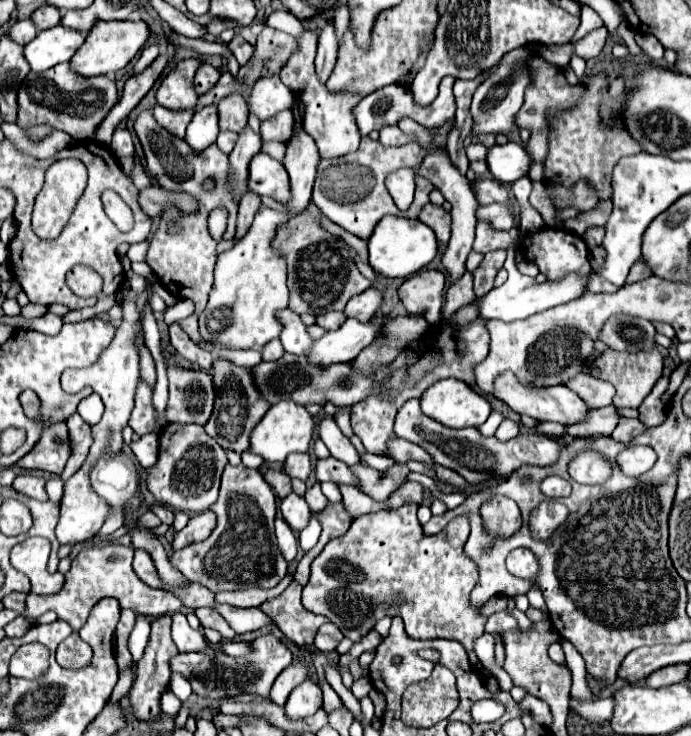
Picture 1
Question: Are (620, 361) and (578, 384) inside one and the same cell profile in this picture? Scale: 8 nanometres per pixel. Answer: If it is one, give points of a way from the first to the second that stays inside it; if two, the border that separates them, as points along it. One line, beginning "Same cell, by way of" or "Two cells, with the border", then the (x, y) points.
Two cells, with the border (586, 369), (589, 371), (589, 374), (613, 384), (616, 390), (613, 403)

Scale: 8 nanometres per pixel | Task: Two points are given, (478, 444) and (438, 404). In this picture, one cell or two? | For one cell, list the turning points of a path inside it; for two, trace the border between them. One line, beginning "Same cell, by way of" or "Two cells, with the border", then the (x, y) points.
Two cells, with the border (420, 399), (421, 410), (429, 418), (437, 420), (437, 422), (449, 428), (478, 427)

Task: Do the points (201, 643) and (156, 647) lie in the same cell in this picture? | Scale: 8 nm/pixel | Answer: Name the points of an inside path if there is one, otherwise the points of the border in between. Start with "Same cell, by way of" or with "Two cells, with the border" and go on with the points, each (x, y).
Two cells, with the border (171, 614), (173, 618), (173, 624), (171, 626), (171, 638), (173, 639), (173, 642), (175, 643), (175, 646), (177, 646), (178, 651), (180, 653)

